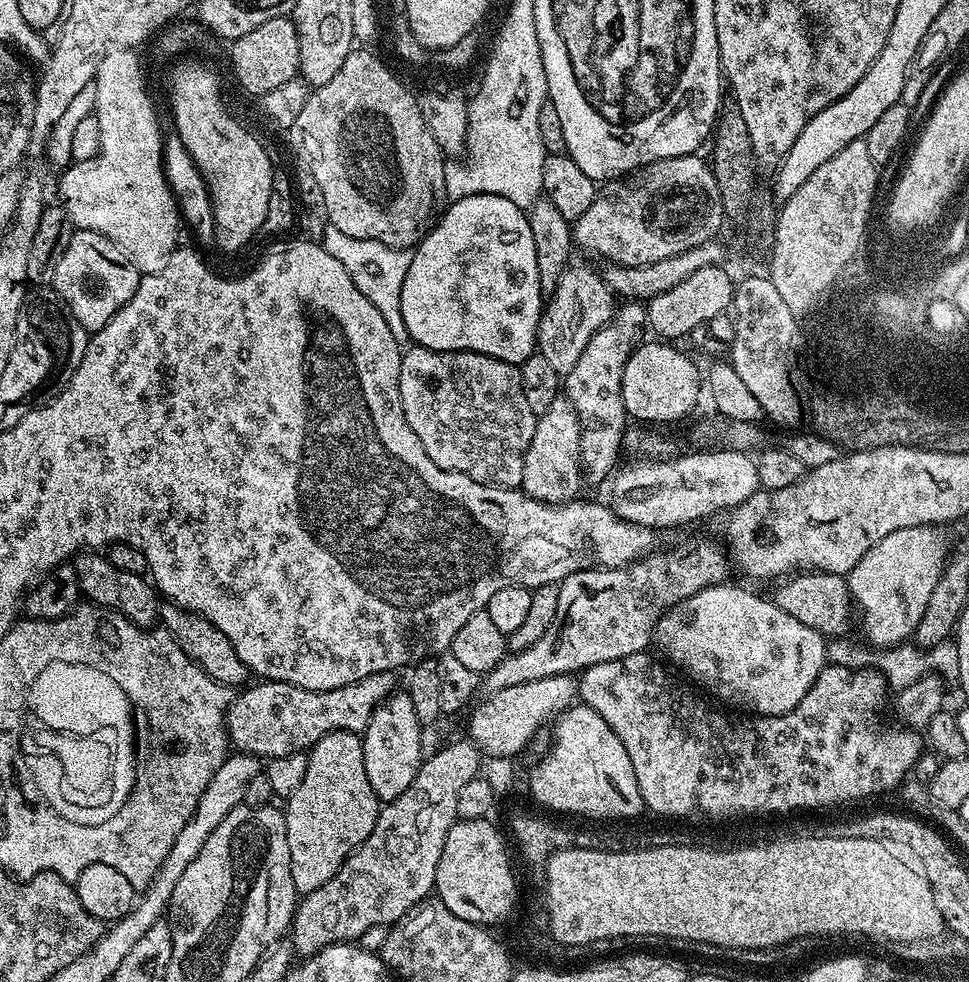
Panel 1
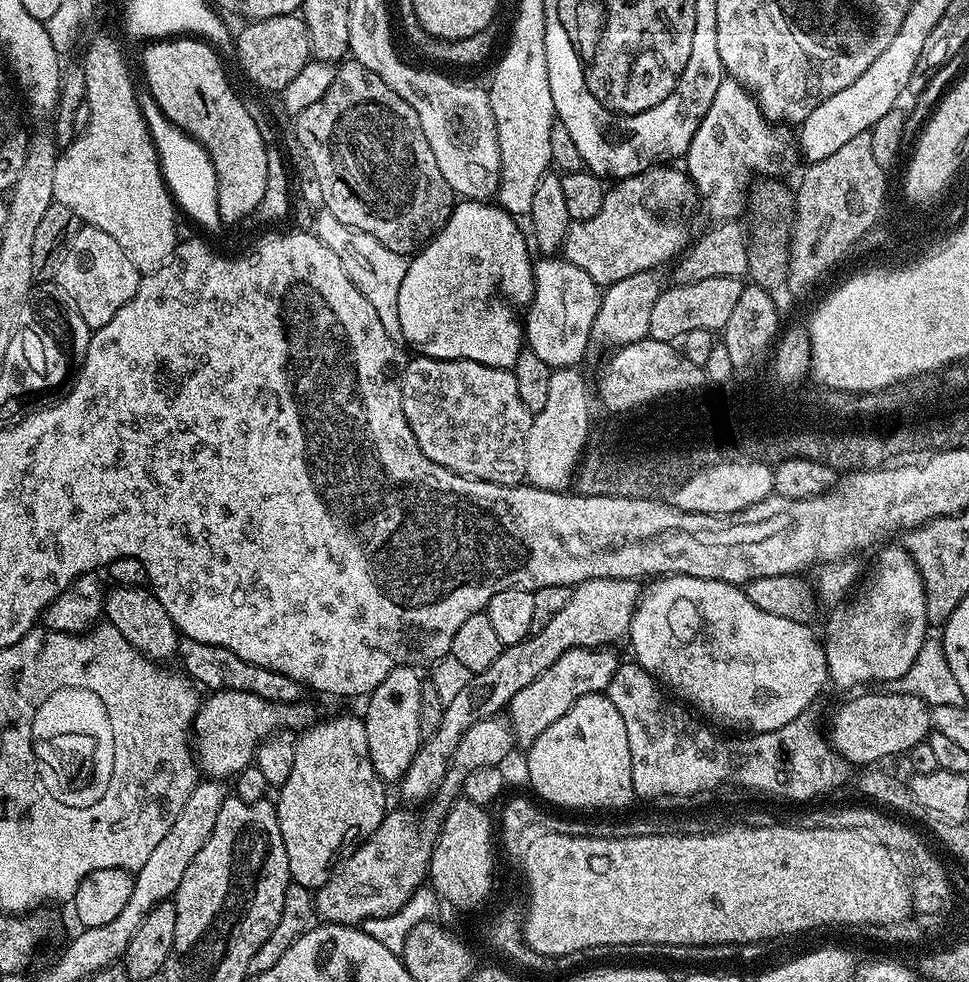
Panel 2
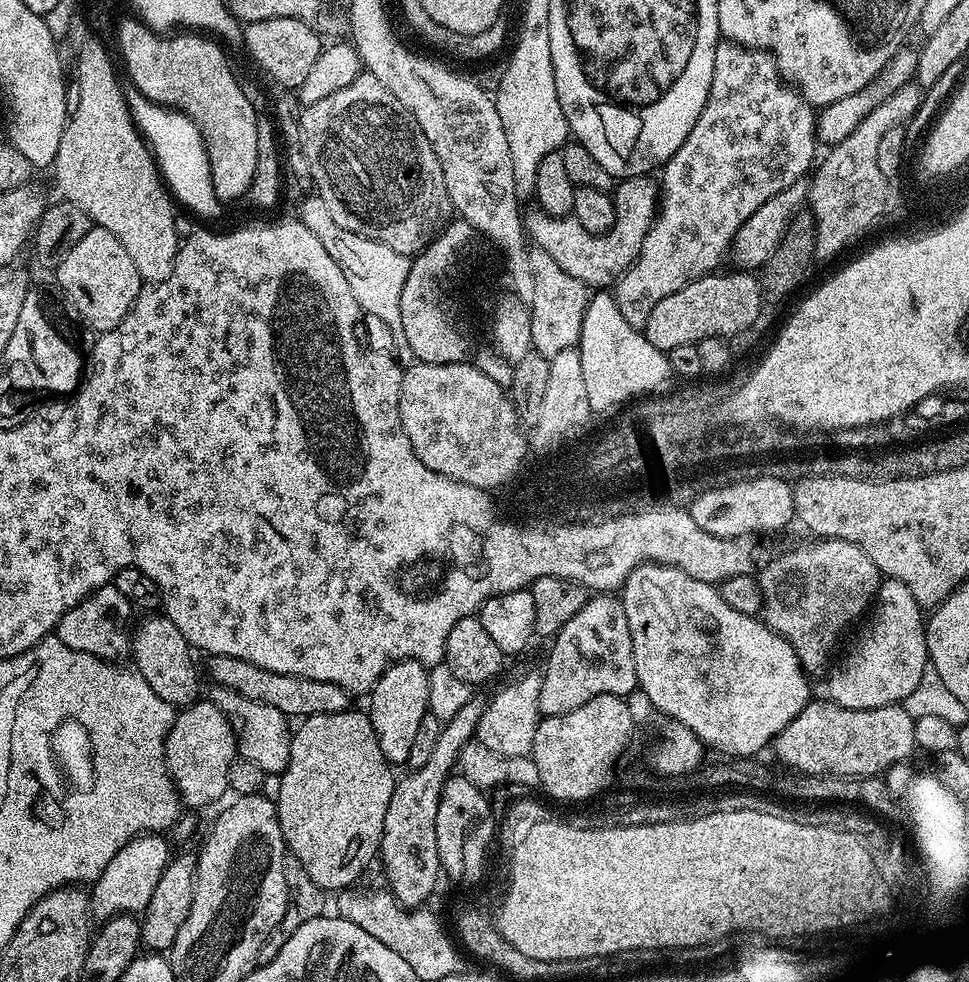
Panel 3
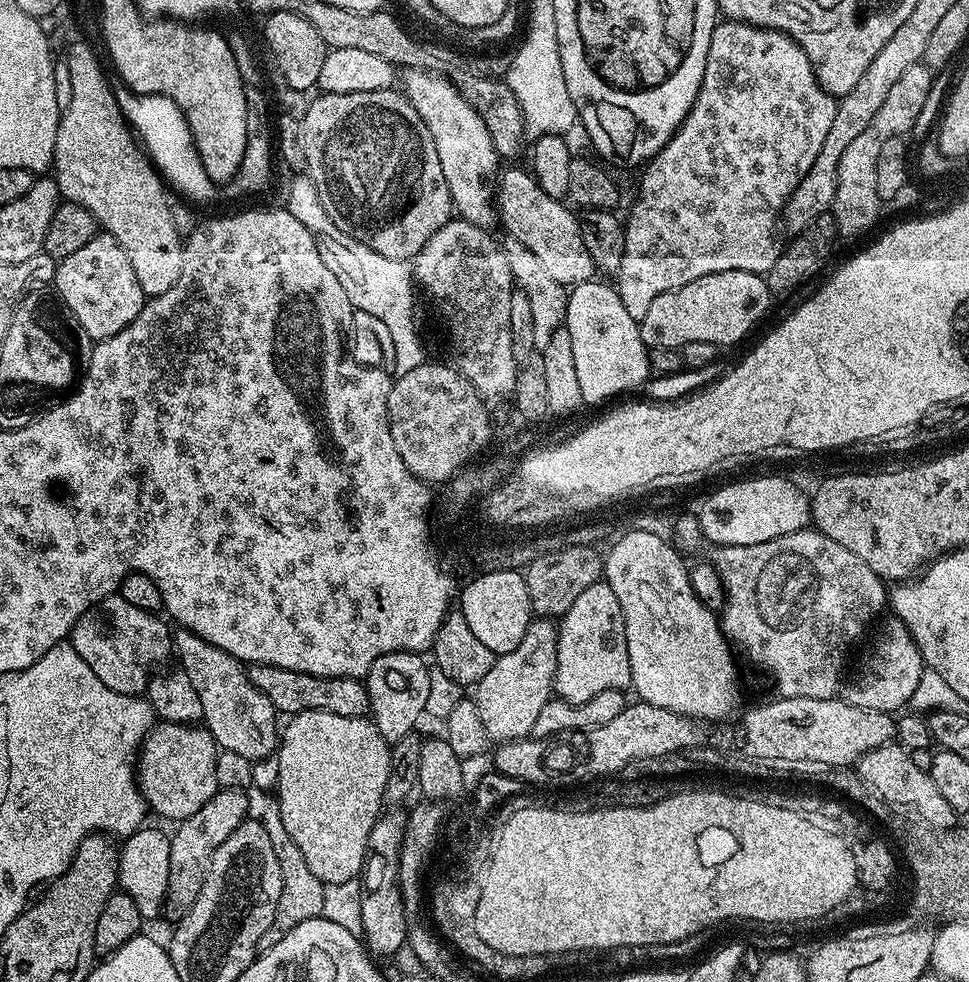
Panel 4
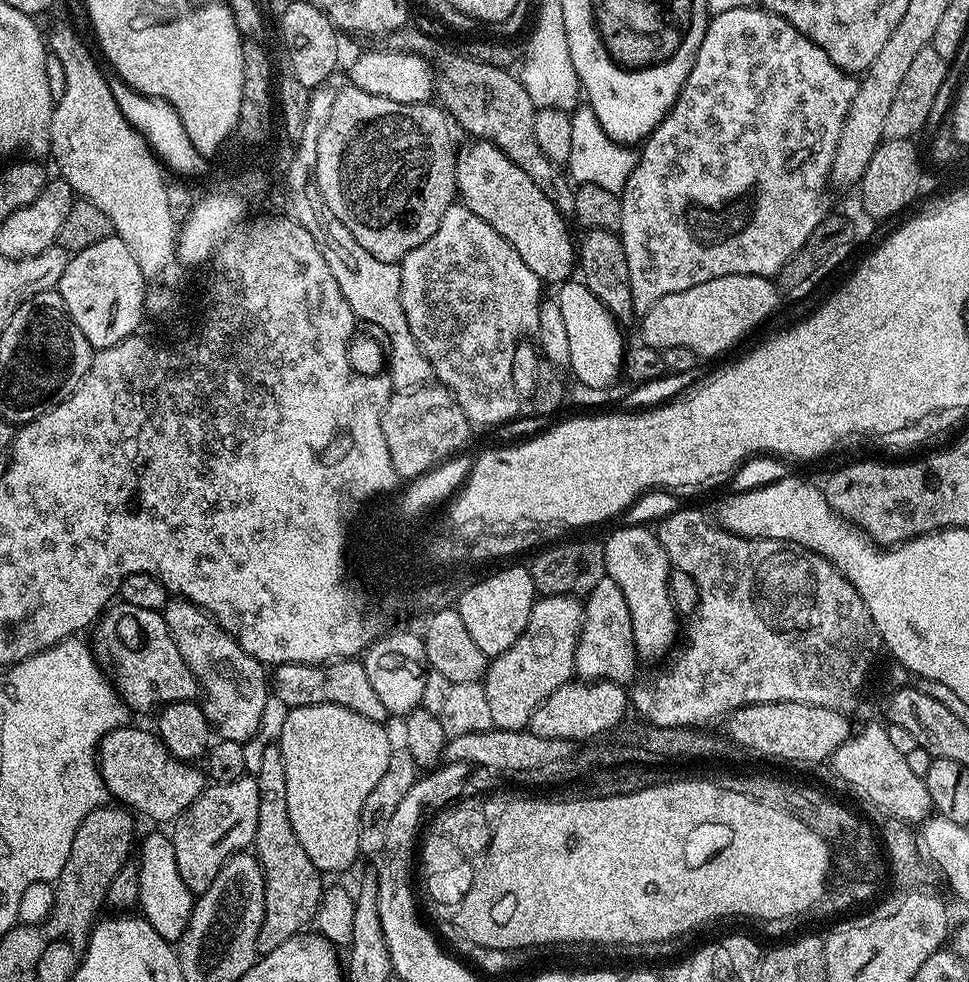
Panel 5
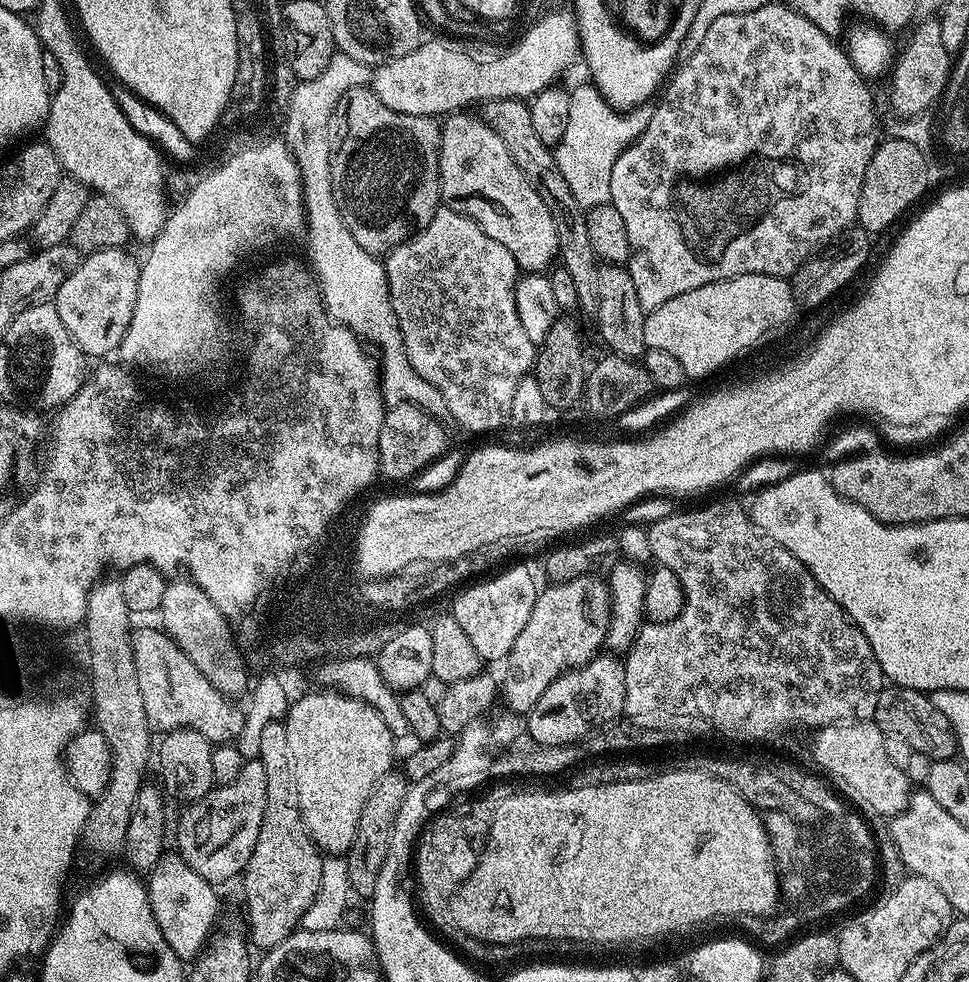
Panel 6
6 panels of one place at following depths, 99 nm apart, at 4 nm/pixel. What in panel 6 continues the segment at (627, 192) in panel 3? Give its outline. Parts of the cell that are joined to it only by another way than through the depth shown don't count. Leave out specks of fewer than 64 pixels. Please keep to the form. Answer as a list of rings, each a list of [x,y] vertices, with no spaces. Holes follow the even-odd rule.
[[[461,110],[443,117],[440,124],[440,198],[445,208],[452,208],[458,214],[470,218],[494,242],[506,246],[510,254],[514,254],[517,269],[525,273],[547,273],[557,259],[560,247],[558,234],[554,230],[554,218],[550,218],[550,210],[546,210],[546,202],[538,198],[538,190],[526,182],[526,174],[514,166],[514,158],[510,158],[510,150],[498,134],[479,115],[467,116]]]

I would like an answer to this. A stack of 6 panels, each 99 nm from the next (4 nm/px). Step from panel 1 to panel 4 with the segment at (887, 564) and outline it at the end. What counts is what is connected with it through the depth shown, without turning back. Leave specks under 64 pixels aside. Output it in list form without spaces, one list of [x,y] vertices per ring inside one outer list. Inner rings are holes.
[[[892,622],[877,638],[876,649],[869,654],[864,669],[853,678],[852,684],[843,685],[842,698],[846,703],[866,710],[899,713],[899,708],[911,701],[914,690],[918,687],[918,678],[922,678],[925,667],[922,654],[908,632],[908,627],[902,622]]]

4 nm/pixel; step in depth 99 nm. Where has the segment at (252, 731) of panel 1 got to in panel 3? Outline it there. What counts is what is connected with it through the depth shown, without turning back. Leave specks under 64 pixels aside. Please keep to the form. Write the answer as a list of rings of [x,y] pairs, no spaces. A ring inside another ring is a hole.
[[[200,698],[194,704],[181,707],[166,734],[164,757],[172,783],[187,807],[189,804],[192,808],[204,808],[222,799],[224,792],[229,791],[230,762],[238,758],[236,734],[224,711],[208,698]]]

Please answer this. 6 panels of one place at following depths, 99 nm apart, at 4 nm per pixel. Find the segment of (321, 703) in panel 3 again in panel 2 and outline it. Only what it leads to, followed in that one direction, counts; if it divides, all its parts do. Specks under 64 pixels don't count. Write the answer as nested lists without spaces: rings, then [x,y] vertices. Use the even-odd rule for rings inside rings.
[[[184,638],[181,639],[178,649],[179,660],[181,664],[179,667],[186,673],[188,679],[199,685],[201,689],[208,688],[209,693],[238,690],[246,694],[258,694],[258,698],[266,698],[270,702],[299,704],[303,697],[300,695],[305,695],[306,692],[304,685],[294,682],[294,678],[286,678],[286,674],[278,674],[262,666],[254,666],[254,662],[246,662],[238,658],[234,650],[226,650],[222,646]]]

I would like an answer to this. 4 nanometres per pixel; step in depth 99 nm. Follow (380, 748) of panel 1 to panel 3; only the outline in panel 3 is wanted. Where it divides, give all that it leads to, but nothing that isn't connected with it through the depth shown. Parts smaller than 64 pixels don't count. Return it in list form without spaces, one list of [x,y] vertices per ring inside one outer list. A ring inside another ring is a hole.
[[[400,660],[380,675],[371,690],[372,701],[369,702],[367,711],[374,726],[374,734],[378,738],[378,746],[393,766],[403,765],[407,761],[410,746],[414,744],[414,737],[418,735],[418,722],[422,722],[422,718],[429,711],[428,674],[429,669],[416,660]]]

